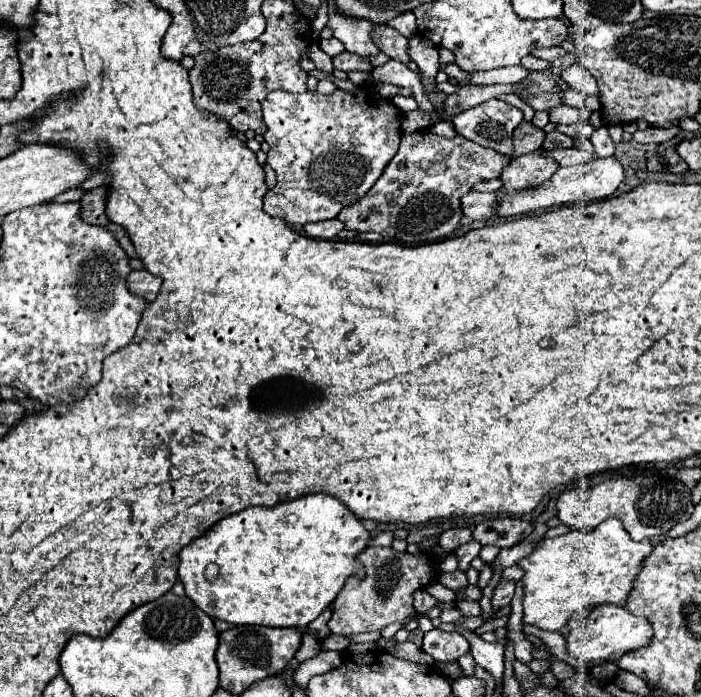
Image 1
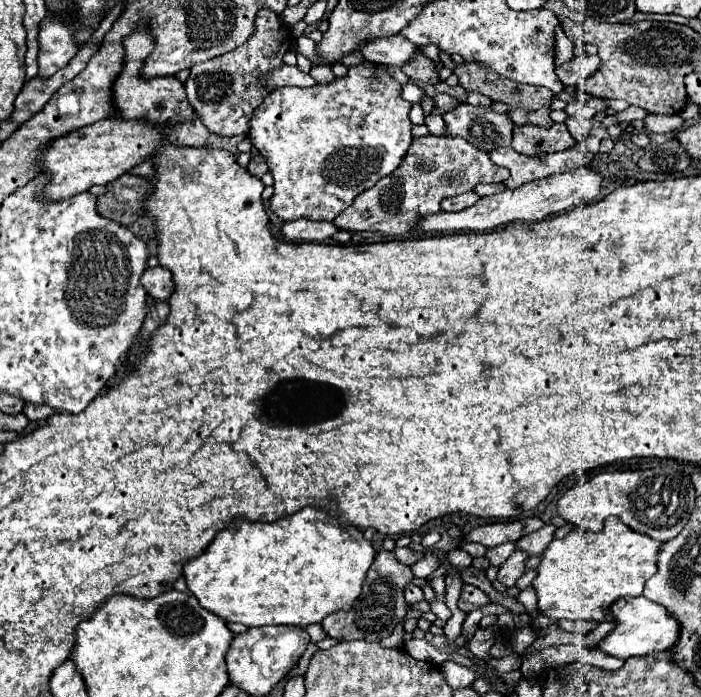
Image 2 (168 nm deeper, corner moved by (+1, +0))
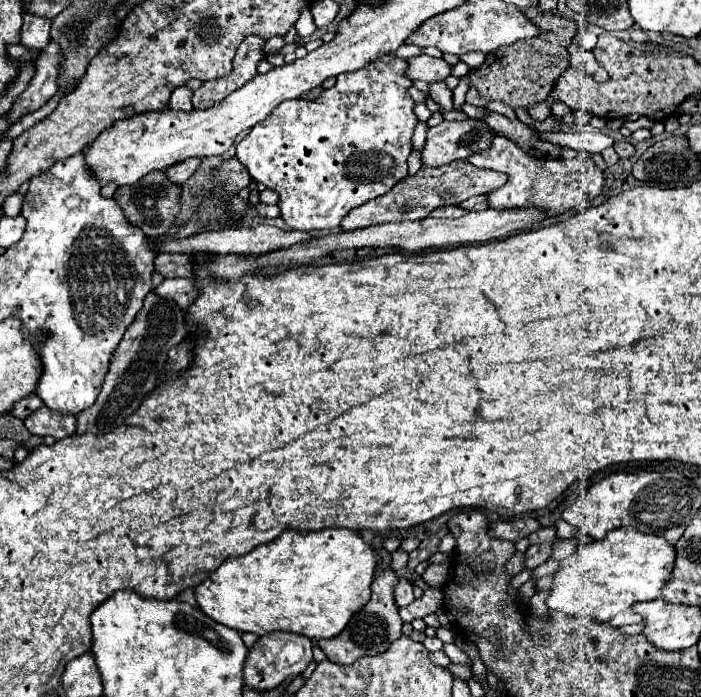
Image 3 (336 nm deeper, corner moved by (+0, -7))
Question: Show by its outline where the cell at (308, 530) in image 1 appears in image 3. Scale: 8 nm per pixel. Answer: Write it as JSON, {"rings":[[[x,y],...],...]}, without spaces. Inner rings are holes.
{"rings":[[[321,529],[321,531],[283,531],[275,541],[257,545],[241,557],[225,559],[203,583],[195,587],[195,599],[203,613],[217,623],[233,627],[235,631],[267,635],[271,631],[291,631],[309,639],[337,637],[349,619],[371,599],[371,583],[377,567],[375,551],[349,529]]]}

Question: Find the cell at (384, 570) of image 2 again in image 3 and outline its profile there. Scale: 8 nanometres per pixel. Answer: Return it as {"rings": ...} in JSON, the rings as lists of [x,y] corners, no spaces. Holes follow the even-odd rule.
{"rings":[[[379,571],[375,575],[375,581],[371,585],[371,601],[357,611],[351,621],[347,623],[347,627],[343,629],[343,633],[339,633],[335,639],[321,639],[319,647],[325,651],[327,659],[333,663],[341,663],[341,665],[351,665],[355,659],[363,657],[363,655],[377,655],[383,653],[395,639],[401,637],[401,617],[399,617],[399,607],[395,603],[393,597],[393,589],[399,583],[399,577],[391,571]]]}

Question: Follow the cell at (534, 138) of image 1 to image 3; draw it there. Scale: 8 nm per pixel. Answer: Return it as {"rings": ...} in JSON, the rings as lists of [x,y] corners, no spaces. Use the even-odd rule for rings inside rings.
{"rings":[[[539,7],[523,9],[523,13],[533,23],[537,23],[541,35],[529,41],[517,41],[509,47],[499,47],[497,51],[487,55],[481,67],[469,71],[467,77],[471,87],[475,87],[481,97],[489,101],[501,101],[511,109],[529,111],[529,107],[543,103],[549,97],[557,77],[569,67],[567,47],[571,45],[571,39],[575,35],[575,23],[557,13],[543,13]]]}

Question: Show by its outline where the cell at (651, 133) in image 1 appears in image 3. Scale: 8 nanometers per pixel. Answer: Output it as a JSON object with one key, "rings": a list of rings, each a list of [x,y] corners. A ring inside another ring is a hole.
{"rings":[[[617,139],[615,141],[615,151],[619,153],[619,157],[633,157],[635,155],[635,147],[631,141],[625,141],[625,139]]]}

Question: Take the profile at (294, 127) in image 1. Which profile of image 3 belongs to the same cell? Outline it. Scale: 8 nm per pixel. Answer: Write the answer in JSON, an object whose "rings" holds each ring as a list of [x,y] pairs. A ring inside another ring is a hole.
{"rings":[[[383,55],[383,59],[377,59],[369,65],[365,65],[363,69],[357,69],[357,71],[349,71],[349,73],[341,73],[337,77],[337,83],[331,87],[331,89],[325,89],[321,93],[319,99],[315,101],[307,101],[307,99],[293,99],[293,101],[285,101],[281,103],[279,107],[273,109],[273,113],[257,123],[249,135],[237,145],[237,159],[247,167],[247,171],[251,173],[251,177],[257,181],[257,183],[263,183],[267,189],[275,191],[279,195],[279,203],[277,207],[281,209],[281,219],[291,227],[291,229],[301,229],[301,231],[321,231],[321,229],[335,229],[339,227],[341,219],[355,207],[367,203],[369,199],[375,199],[383,193],[387,193],[397,181],[401,181],[403,177],[407,177],[407,157],[411,153],[411,135],[413,135],[413,129],[417,125],[417,117],[413,113],[413,99],[407,95],[407,89],[413,85],[407,77],[403,77],[401,73],[407,69],[407,61],[395,57],[395,55]]]}

